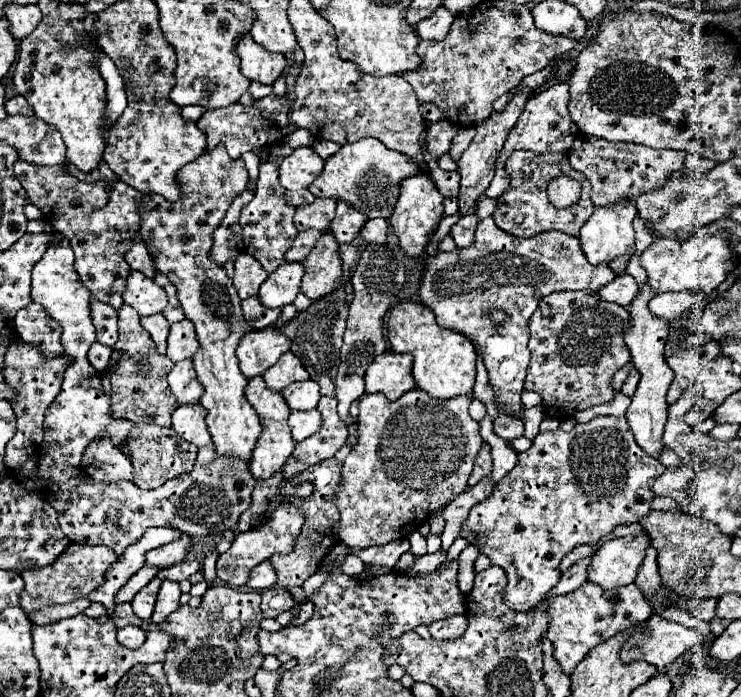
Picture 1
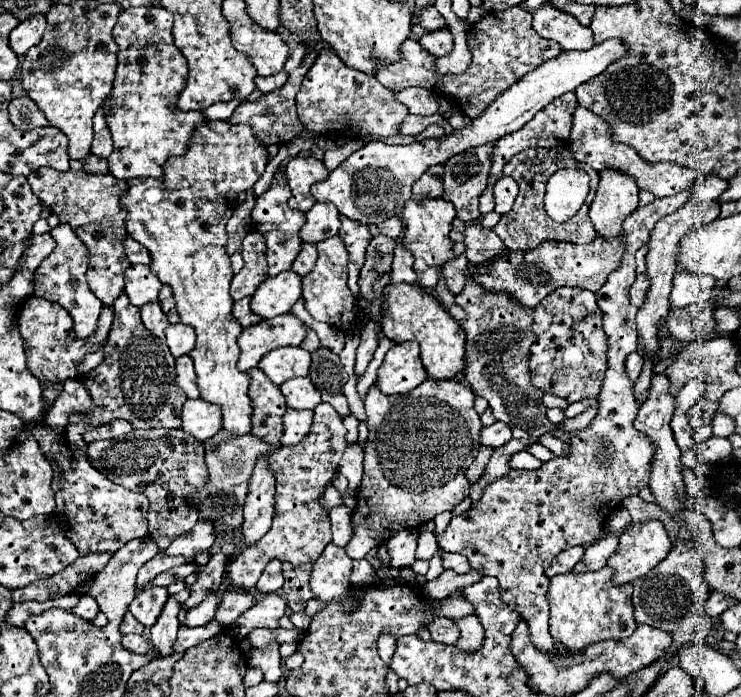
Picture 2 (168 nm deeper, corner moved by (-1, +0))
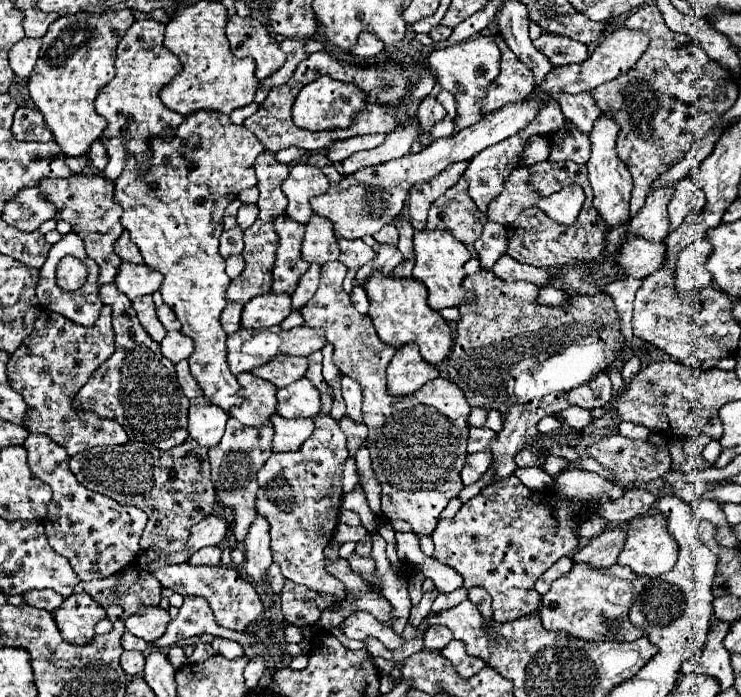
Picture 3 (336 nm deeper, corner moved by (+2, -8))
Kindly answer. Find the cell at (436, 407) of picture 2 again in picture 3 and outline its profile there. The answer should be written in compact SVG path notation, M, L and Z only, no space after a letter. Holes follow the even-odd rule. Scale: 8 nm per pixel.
M335 259L325 265L321 265L321 281L315 295L309 299L305 307L301 307L301 315L305 319L305 325L319 327L325 331L327 343L333 345L333 363L341 369L343 375L349 375L357 379L363 385L363 423L369 427L367 437L367 449L371 451L373 471L379 479L383 491L381 491L381 517L387 521L403 519L407 521L415 533L433 533L433 527L439 521L439 513L447 507L451 499L459 495L463 489L461 483L461 469L465 467L467 459L467 441L469 441L469 403L463 395L463 391L453 385L449 379L437 377L423 385L421 391L413 393L411 397L391 397L385 389L385 367L389 363L389 357L395 353L391 345L385 345L379 335L375 333L375 327L371 323L369 315L361 315L353 305L349 295L343 291L341 283L345 277L347 267Z

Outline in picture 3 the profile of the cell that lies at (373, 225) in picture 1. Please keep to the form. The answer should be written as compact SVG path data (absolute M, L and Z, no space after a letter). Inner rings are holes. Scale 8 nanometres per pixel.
M389 223L389 227L383 227L381 231L377 231L377 235L373 235L375 241L379 243L389 243L389 245L397 245L397 239L399 239L399 231L393 223Z

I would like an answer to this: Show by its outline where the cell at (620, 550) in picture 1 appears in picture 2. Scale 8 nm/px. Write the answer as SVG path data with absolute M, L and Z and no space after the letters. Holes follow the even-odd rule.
M652 519L648 523L630 523L622 537L620 537L620 545L616 549L616 553L608 559L608 567L616 569L616 575L612 579L612 583L632 583L638 577L646 575L652 567L656 567L672 549L672 541L668 537L668 533L664 531L664 525L658 519Z

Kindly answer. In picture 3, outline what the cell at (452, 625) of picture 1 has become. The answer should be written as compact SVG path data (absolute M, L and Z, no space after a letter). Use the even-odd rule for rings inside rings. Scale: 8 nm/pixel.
M433 625L433 627L429 627L427 633L425 633L425 649L441 651L451 639L453 639L453 635L451 635L451 631L449 631L447 627Z

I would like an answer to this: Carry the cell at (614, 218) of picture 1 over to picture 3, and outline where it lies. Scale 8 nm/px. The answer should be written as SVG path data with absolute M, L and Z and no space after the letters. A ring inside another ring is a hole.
M601 115L601 119L597 119L597 127L593 127L593 129L595 131L591 131L591 135L589 135L591 159L587 161L589 183L591 183L593 193L595 193L593 207L599 211L605 227L611 231L611 229L617 229L629 221L629 215L631 215L629 199L631 199L633 181L631 181L629 169L625 167L625 163L615 153L615 141L617 141L617 131L619 131L615 121L607 115Z

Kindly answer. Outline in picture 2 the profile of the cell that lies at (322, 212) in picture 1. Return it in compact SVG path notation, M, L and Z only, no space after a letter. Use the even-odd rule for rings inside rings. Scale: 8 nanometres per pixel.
M316 203L306 213L306 223L300 229L300 239L304 243L320 243L328 237L338 235L340 227L340 213L332 203Z

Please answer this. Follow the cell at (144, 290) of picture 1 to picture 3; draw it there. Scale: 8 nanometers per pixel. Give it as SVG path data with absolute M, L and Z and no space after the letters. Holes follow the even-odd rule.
M121 263L115 285L121 293L125 293L131 301L153 295L159 285L161 285L161 273L147 269L145 265L135 265L135 263Z

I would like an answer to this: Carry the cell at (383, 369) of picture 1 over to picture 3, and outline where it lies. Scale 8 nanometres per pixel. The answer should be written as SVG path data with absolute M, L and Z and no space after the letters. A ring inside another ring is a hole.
M407 343L397 349L387 365L387 391L389 395L413 395L437 375L439 371L421 359L419 347Z

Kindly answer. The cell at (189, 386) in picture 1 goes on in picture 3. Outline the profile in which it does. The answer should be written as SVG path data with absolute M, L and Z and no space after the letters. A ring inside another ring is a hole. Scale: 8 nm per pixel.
M187 361L177 363L177 365L175 365L175 371L177 371L177 379L179 379L179 385L181 385L185 397L187 397L187 399L199 397L199 395L201 395L201 389L199 389L197 381L195 381L195 379L191 377L191 373L189 373L189 363L187 363Z

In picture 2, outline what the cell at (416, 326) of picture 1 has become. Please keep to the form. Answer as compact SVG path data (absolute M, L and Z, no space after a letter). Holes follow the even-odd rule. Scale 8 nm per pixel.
M388 283L384 287L386 305L382 309L382 331L394 343L416 341L420 343L422 363L432 379L460 379L464 371L464 329L450 313L440 305L440 301L420 289L418 283Z

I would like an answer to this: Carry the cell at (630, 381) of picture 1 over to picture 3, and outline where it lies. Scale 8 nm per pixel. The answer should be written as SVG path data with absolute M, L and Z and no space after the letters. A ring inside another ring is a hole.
M631 355L627 361L625 361L625 367L623 367L623 379L625 381L631 381L637 373L641 371L641 361L635 357L635 355Z

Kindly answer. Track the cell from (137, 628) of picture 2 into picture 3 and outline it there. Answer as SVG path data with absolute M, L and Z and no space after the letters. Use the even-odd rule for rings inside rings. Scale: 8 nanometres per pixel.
M125 631L125 633L123 633L121 645L123 645L123 649L137 649L137 651L147 651L147 647L149 647L149 643L145 643L143 639L139 639L139 637L131 635L129 631Z

